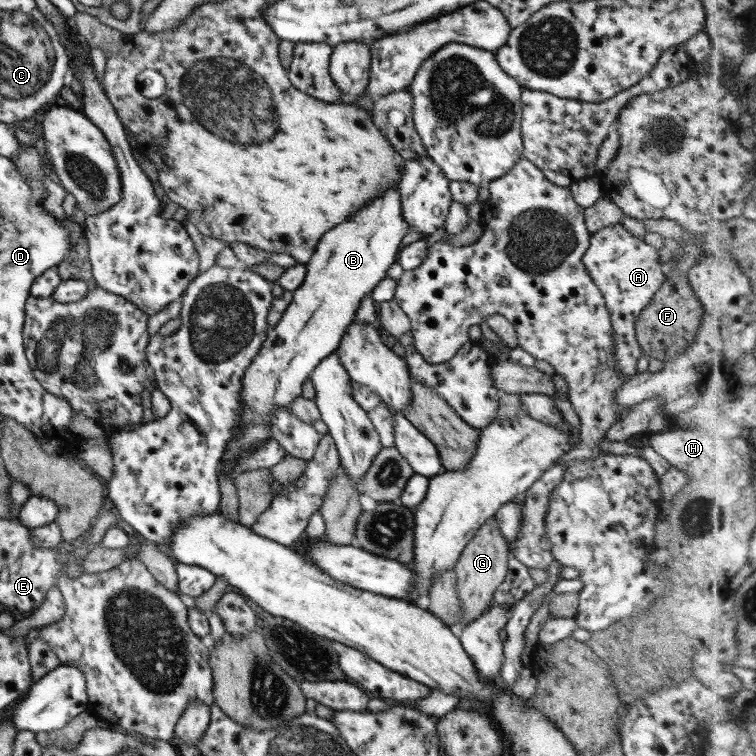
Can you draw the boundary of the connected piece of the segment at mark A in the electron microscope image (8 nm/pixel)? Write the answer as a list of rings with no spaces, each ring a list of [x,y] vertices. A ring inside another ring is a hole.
[[[619,222],[590,233],[586,252],[581,258],[585,270],[604,298],[614,336],[614,369],[620,375],[635,373],[637,358],[642,355],[634,336],[634,324],[637,315],[649,304],[665,279],[663,266],[658,260],[657,250],[633,237]]]

